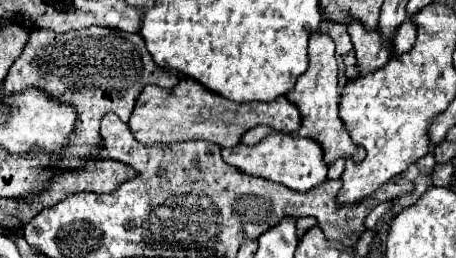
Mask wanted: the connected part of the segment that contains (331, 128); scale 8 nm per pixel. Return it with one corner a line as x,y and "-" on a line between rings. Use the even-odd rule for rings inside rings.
320,31
314,33
308,45
308,59
310,65
306,73
296,81
296,87
286,96
289,101
296,103
296,107
302,113
302,127
298,129
298,135
316,139
324,147
324,155
328,163
332,163
338,157
352,157
354,161
364,159
362,147
352,141
344,121
338,115
340,87
338,87
338,63
334,57
334,41

